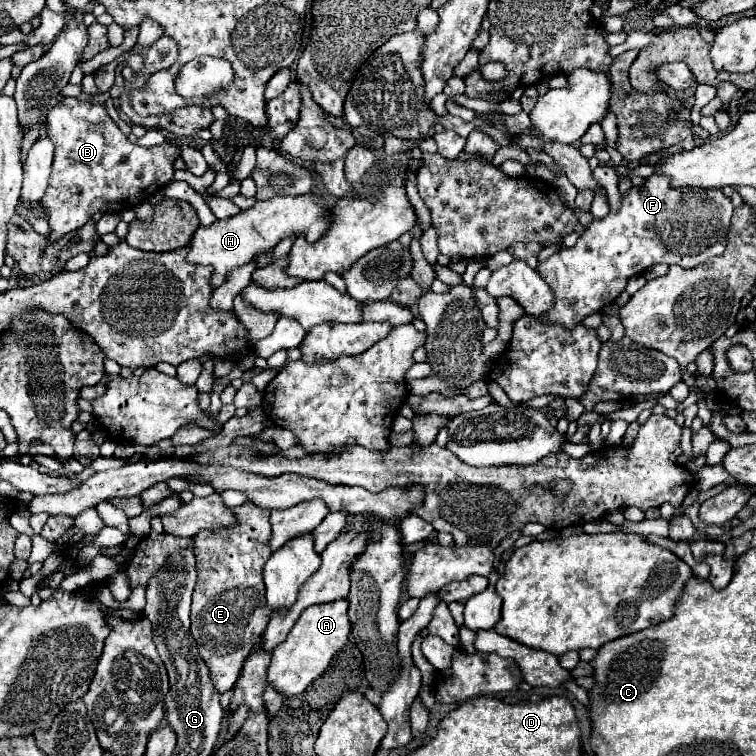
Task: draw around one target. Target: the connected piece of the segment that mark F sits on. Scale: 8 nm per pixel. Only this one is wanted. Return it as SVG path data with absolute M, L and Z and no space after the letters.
M653 174L651 178L643 180L641 186L633 186L627 194L621 196L621 206L617 212L609 212L601 220L595 218L579 236L573 248L561 248L537 266L537 272L555 294L555 306L539 320L559 322L567 328L573 328L583 318L587 318L587 314L601 312L605 306L613 304L615 298L623 292L627 280L635 274L641 274L653 264L665 262L669 266L679 264L681 268L695 268L715 256L721 256L727 242L731 214L733 204L723 194L723 190L677 190L669 186L669 178Z

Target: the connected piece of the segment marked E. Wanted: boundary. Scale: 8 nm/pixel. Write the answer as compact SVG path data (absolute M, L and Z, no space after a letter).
M247 502L233 508L233 514L237 514L239 522L231 528L201 530L193 538L199 574L193 590L191 634L219 694L235 686L245 658L261 642L261 634L271 618L263 586L263 564L271 556L269 510Z

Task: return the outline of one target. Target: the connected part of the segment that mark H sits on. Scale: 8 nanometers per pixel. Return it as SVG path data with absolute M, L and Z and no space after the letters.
M303 194L303 196L277 196L265 202L255 202L249 210L235 214L233 218L227 220L217 220L213 226L205 228L199 226L193 234L191 240L191 250L187 254L187 260L193 264L209 264L213 266L213 278L211 284L217 288L219 284L225 282L227 274L237 268L243 266L251 260L255 260L257 256L271 252L283 238L291 236L291 234L305 234L309 242L319 240L325 230L329 228L329 218L327 214L327 206L323 204L323 200L319 196L313 194Z

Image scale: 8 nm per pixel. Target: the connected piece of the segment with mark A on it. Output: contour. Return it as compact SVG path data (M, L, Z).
M345 600L309 606L307 610L303 610L301 618L291 628L285 642L281 642L281 646L273 650L271 664L267 668L267 686L273 686L285 698L301 694L315 678L319 678L325 672L331 658L349 640L349 632L351 632L351 622L347 616Z

